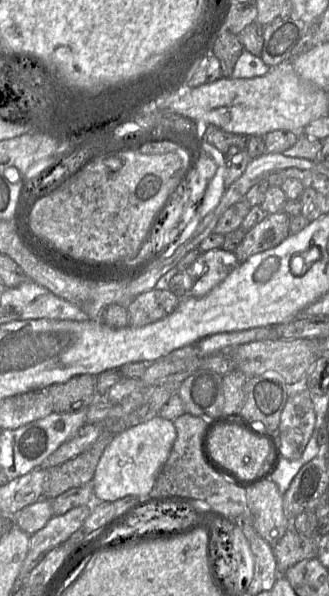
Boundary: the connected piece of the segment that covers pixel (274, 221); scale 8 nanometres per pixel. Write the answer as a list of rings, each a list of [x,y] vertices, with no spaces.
[[[283,210],[267,214],[261,222],[249,229],[234,251],[239,263],[283,242],[290,235],[290,218]]]

